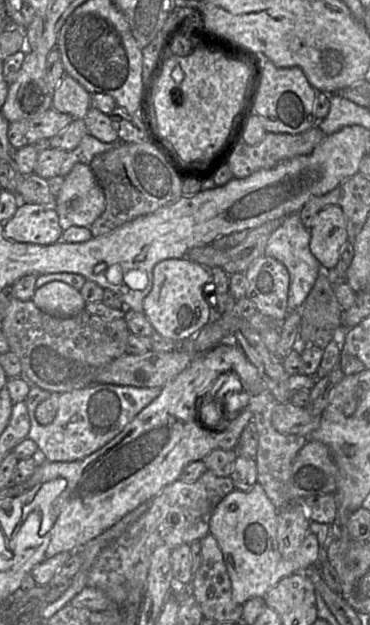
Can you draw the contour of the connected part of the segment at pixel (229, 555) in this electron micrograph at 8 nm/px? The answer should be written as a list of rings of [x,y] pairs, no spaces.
[[[255,483],[247,490],[233,489],[216,506],[209,521],[212,535],[222,552],[232,585],[233,600],[243,605],[252,598],[264,598],[281,579],[315,567],[320,555],[317,538],[308,533],[291,560],[281,556],[276,539],[278,509],[263,487]]]

